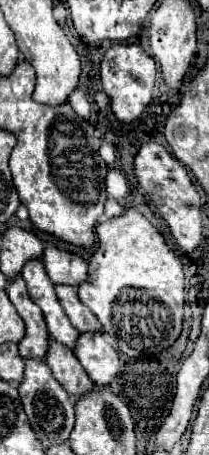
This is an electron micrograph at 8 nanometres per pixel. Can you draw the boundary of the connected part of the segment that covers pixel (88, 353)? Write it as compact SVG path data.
M102 331L80 333L74 355L88 377L98 385L110 383L118 373L118 351L114 347L114 339Z

